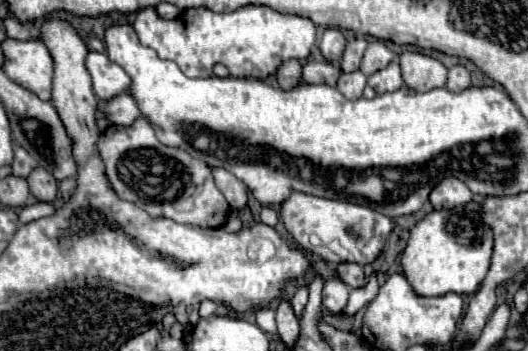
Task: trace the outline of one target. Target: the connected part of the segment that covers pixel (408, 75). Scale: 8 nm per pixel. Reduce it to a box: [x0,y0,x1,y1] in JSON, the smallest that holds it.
[401,51,447,91]

